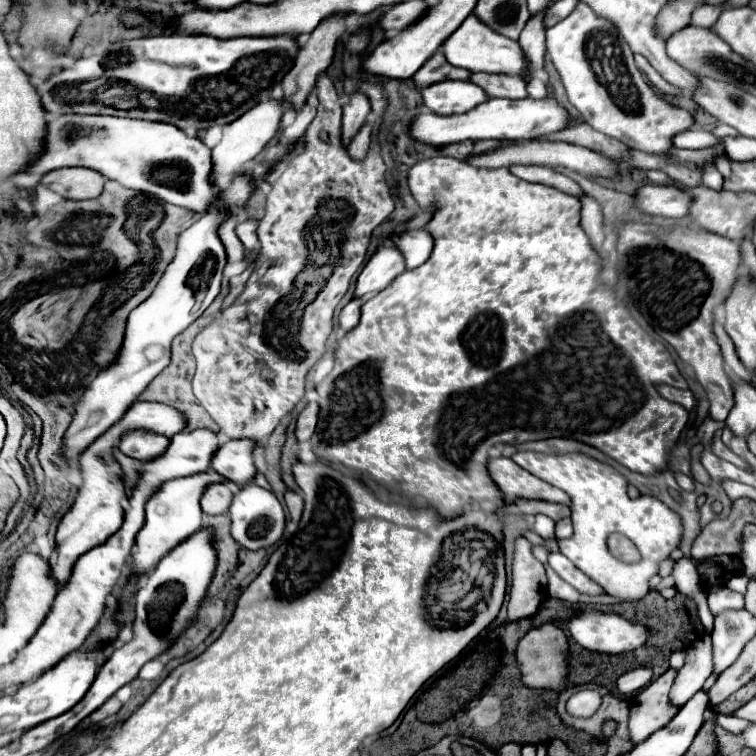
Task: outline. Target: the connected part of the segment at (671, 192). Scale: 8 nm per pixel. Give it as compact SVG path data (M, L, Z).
M644 185L636 193L636 205L650 215L662 215L662 217L684 217L690 211L692 205L690 191L682 187L658 187L658 185Z

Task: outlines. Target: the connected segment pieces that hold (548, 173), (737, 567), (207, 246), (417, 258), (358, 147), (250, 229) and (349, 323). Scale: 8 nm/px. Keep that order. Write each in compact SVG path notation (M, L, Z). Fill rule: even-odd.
M510 167L510 173L524 179L524 181L538 181L538 183L544 183L544 185L550 185L554 189L560 189L568 195L574 195L574 197L582 197L584 191L580 189L580 185L576 181L572 181L570 177L550 169L550 167Z
M720 555L704 559L698 567L700 583L704 583L704 589L712 585L726 585L730 577L742 573L742 563L734 555Z
M234 177L230 189L222 193L222 203L214 203L206 215L180 233L176 255L168 263L162 279L150 297L130 311L116 361L106 365L96 375L96 381L92 381L92 385L88 385L84 395L76 401L74 417L64 433L60 447L60 455L66 461L76 459L88 445L92 445L102 433L106 433L116 421L124 417L132 401L136 401L138 395L150 385L152 377L160 375L168 367L172 339L190 323L194 323L220 293L226 253L220 245L220 239L216 237L216 225L220 225L224 209L236 209L248 201L252 187L252 177Z
M426 229L404 231L404 233L394 237L394 243L398 245L398 249L404 255L406 269L412 269L412 267L426 263L432 249L434 249L434 239Z
M366 123L356 133L356 137L352 137L352 141L348 145L348 153L352 155L352 159L364 159L364 153L368 151L368 145L370 145L370 135L372 135L372 125Z
M246 219L240 221L236 227L236 235L242 241L246 251L254 251L258 247L258 237L256 237L256 221L254 219Z
M352 299L352 301L340 311L340 327L342 327L344 331L350 331L354 325L358 325L362 303L364 303L364 299Z

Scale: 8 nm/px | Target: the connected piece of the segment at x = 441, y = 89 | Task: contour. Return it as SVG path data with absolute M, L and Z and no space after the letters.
M440 81L422 91L424 105L438 115L468 113L482 101L488 101L484 89L472 81Z

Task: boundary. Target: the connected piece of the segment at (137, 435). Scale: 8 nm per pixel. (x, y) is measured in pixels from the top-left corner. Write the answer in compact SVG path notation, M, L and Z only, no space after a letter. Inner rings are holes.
M134 429L120 437L118 449L138 461L148 461L148 459L156 457L156 453L162 453L164 445L168 445L168 441L170 439L166 439L164 435L144 431L144 429Z

